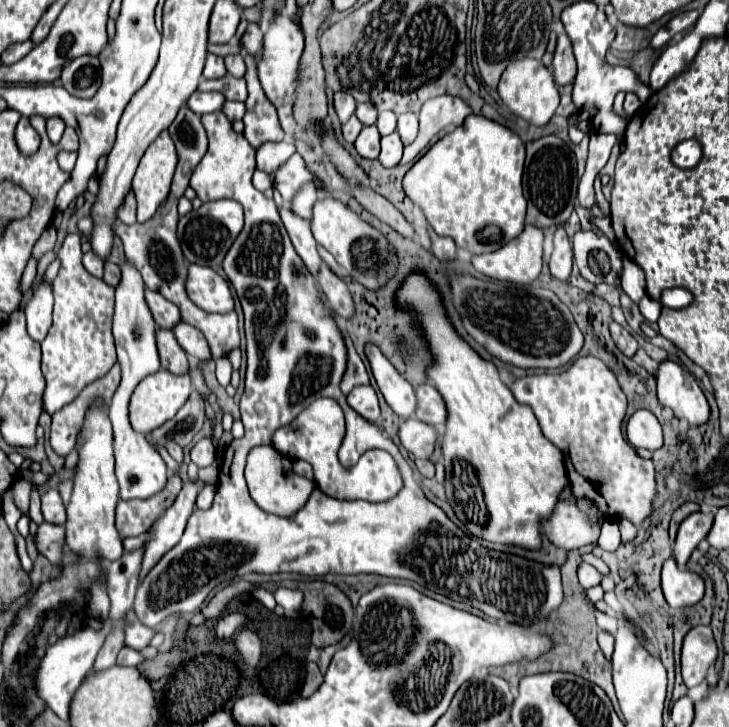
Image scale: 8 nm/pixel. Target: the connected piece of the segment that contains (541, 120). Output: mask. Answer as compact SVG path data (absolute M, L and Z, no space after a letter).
M518 59L518 61L512 61L502 79L500 79L500 85L498 85L498 93L500 93L500 99L504 101L504 105L518 117L526 119L528 123L532 125L546 125L554 111L558 109L560 105L560 95L558 95L558 85L554 81L554 77L549 68L544 66L542 61L536 61L536 59Z

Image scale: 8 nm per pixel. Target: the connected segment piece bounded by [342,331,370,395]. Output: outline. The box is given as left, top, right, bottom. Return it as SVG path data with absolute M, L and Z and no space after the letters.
M344 331L344 337L346 337L346 345L348 345L348 369L342 379L342 393L348 395L356 385L368 385L370 379L368 379L368 371L366 371L362 359L358 357L358 353L354 351L352 341L348 339L346 331Z

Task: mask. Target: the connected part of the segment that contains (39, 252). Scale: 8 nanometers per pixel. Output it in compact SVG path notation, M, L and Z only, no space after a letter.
M48 227L48 229L42 233L42 237L38 239L38 243L34 245L32 255L34 255L34 257L42 257L44 253L52 251L54 245L56 245L56 229L54 229L54 227Z

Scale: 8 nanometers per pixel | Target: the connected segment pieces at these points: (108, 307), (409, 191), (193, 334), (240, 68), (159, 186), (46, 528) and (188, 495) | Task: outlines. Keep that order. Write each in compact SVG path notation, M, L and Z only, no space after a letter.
M70 233L58 253L62 267L52 281L54 287L54 325L42 341L42 373L46 379L44 409L56 413L92 381L104 377L116 363L116 345L112 339L114 287L92 277L82 265L80 235Z
M470 115L412 165L404 175L404 193L422 209L436 235L452 237L456 247L480 255L500 249L524 229L522 173L520 137L486 117Z
M178 323L174 327L174 335L180 343L180 347L196 361L208 361L212 359L212 353L208 351L208 341L204 339L204 335L200 335L200 331L196 331L196 327L188 327L188 323Z
M240 53L228 55L228 57L226 57L226 69L228 69L228 73L234 75L234 77L244 77L244 73L246 73L244 57L242 57Z
M162 131L160 137L146 149L132 181L138 201L138 223L152 219L160 203L164 203L164 197L168 197L176 163L176 147L168 131Z
M42 523L36 533L36 547L54 567L60 567L64 561L64 525Z
M190 481L184 483L184 489L180 491L172 507L168 507L166 513L160 519L156 519L156 523L152 523L148 531L144 531L144 535L126 537L122 541L124 551L138 551L140 547L144 547L140 579L144 579L144 575L148 575L148 571L180 541L188 517L194 511L198 489L200 483L190 483Z

